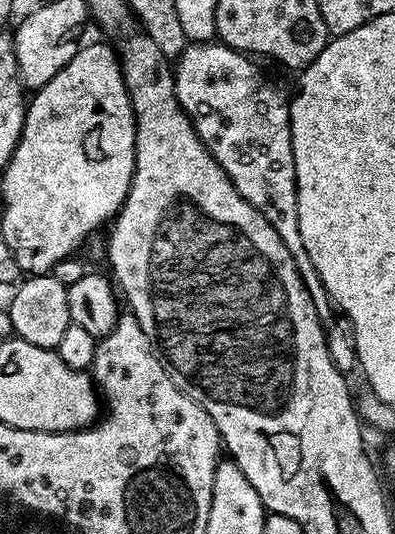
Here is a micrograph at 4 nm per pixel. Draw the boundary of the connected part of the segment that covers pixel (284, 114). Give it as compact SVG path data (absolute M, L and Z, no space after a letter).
M218 41L206 43L192 42L179 55L179 63L174 64L175 92L181 109L191 118L191 124L197 129L201 141L213 153L213 157L225 169L229 181L277 229L281 241L285 241L285 249L293 257L297 269L301 273L301 281L305 289L309 289L309 297L317 309L317 317L323 326L327 338L329 357L333 357L333 365L344 373L350 373L359 367L359 354L355 348L353 332L346 320L341 317L334 303L332 303L317 269L313 269L313 261L309 261L309 253L305 253L305 241L301 241L301 225L297 217L297 185L295 184L295 162L293 161L293 141L291 140L291 105L288 92L283 92L273 80L258 67L252 56L234 51Z

